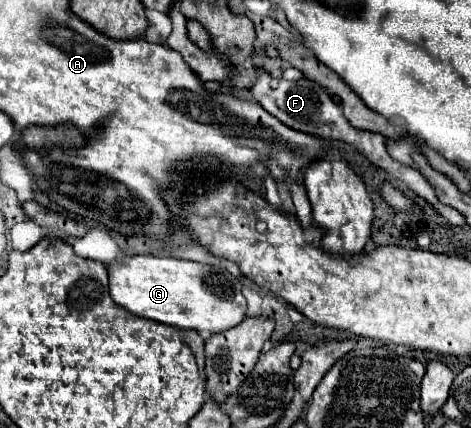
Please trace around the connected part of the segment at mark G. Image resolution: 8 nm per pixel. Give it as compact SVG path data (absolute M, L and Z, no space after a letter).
M123 256L117 262L107 264L109 270L109 290L111 298L125 310L151 318L177 328L209 330L213 334L225 332L247 318L247 300L243 296L243 284L231 272L221 270L213 264L181 260L181 258L155 258L155 256Z

